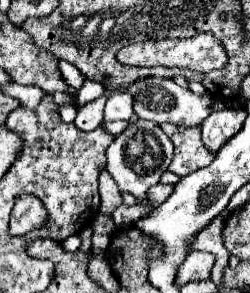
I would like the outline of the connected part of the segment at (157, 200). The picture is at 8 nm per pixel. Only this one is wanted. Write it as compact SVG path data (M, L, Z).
M157 184L155 188L151 188L149 200L153 202L153 206L159 206L163 200L167 200L171 196L173 188L175 188L175 184Z

